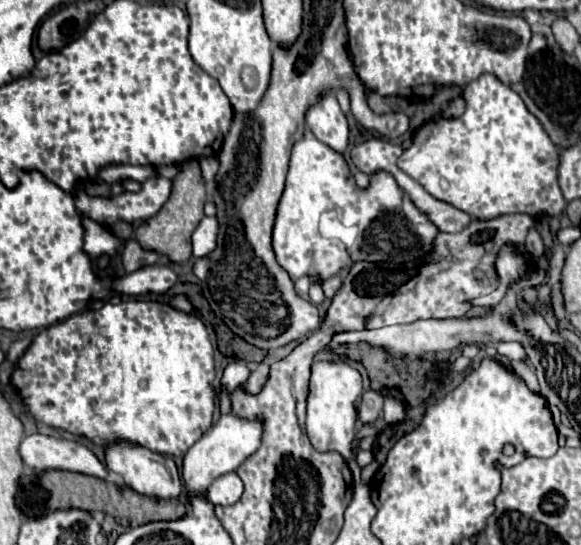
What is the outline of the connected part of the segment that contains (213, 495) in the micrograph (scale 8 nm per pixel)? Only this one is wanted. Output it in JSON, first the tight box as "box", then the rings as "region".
{"box":[206,472,242,506],"region":[[[230,472],[230,474],[222,474],[218,476],[212,486],[208,488],[206,496],[212,504],[222,504],[222,506],[228,506],[228,504],[234,504],[240,496],[242,496],[242,480],[238,478],[236,472]]]}

